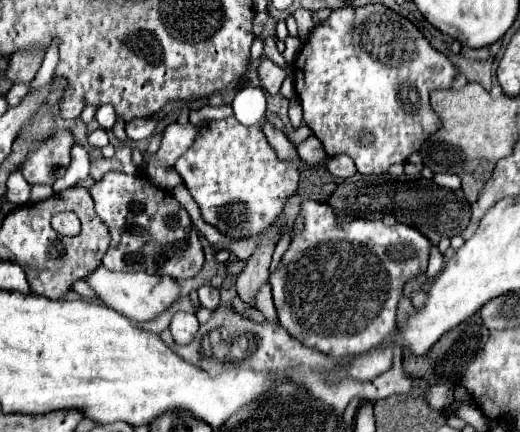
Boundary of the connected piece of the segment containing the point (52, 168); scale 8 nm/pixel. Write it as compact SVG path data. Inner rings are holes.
M58 130L50 138L42 140L36 150L32 150L24 164L20 166L26 182L32 184L48 184L52 186L70 166L70 152L74 146L74 136L70 130Z

